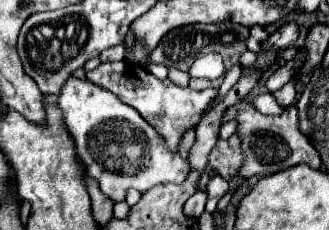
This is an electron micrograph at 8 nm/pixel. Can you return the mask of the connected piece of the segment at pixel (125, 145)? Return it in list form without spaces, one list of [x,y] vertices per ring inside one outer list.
[[[69,78],[65,82],[65,86],[61,88],[57,104],[65,114],[67,130],[73,136],[73,142],[77,146],[77,156],[85,164],[87,176],[97,180],[101,192],[105,196],[109,196],[113,202],[125,200],[125,194],[129,188],[145,192],[159,184],[179,184],[189,176],[189,162],[185,158],[181,158],[179,154],[173,154],[173,150],[169,150],[165,146],[165,140],[157,134],[157,130],[153,130],[153,126],[149,126],[137,110],[123,104],[113,92],[99,88],[99,86],[91,84],[89,80]]]

